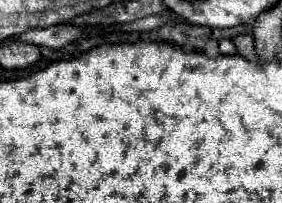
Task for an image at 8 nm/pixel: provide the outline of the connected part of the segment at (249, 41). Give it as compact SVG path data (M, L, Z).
M239 34L233 38L235 46L237 46L237 52L247 58L247 60L257 60L257 54L255 54L255 46L253 46L253 38L249 34Z

